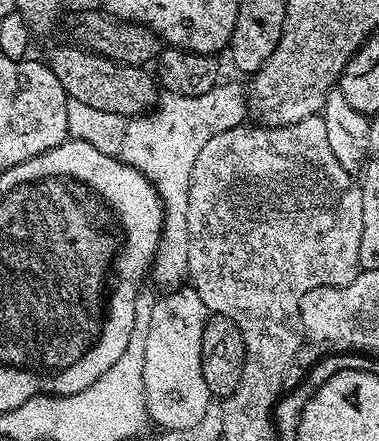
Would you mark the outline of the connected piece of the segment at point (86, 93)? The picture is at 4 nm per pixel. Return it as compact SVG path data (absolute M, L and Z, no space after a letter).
M72 47L57 48L47 57L50 70L55 78L59 78L59 86L63 86L69 99L95 106L95 110L107 110L107 114L119 114L126 118L143 116L156 105L159 88L154 77L145 73L148 71L144 67L116 64L87 48Z

